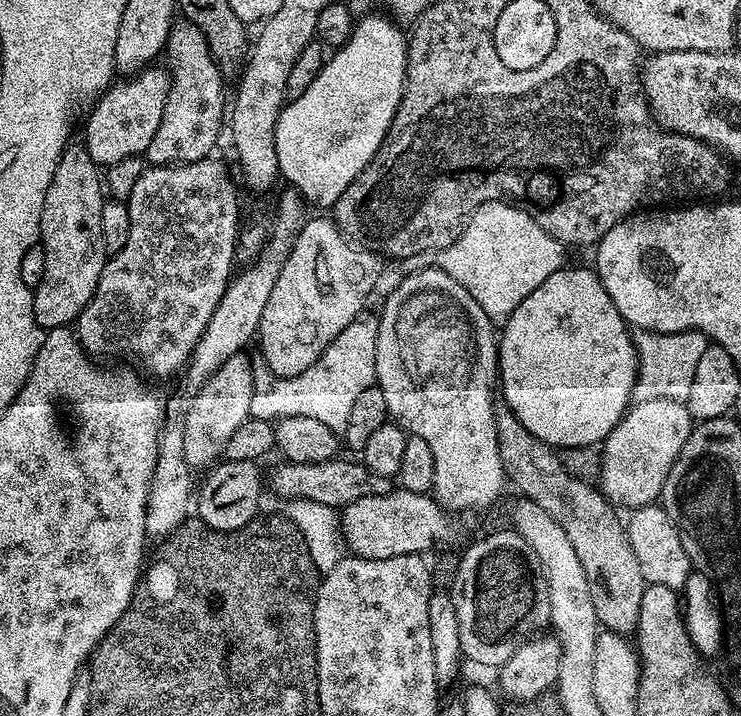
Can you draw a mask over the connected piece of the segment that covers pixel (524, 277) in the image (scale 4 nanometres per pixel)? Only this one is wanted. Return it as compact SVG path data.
M492 200L470 217L460 237L449 248L440 251L437 268L466 289L489 318L500 322L522 306L526 294L534 294L550 274L565 267L564 252L565 245L546 234L530 213L515 204Z

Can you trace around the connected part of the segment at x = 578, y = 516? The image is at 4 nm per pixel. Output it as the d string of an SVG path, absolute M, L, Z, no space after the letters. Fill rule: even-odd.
M503 402L497 403L494 410L494 430L498 434L498 454L502 458L507 483L511 487L513 484L523 499L542 506L542 510L546 510L546 514L550 514L550 518L562 526L570 546L574 546L574 554L578 554L578 562L582 562L582 570L586 570L586 582L590 582L590 602L594 602L597 621L610 632L635 633L646 585L642 578L642 566L638 566L638 558L628 541L625 521L616 517L617 509L609 504L599 487L566 474L566 466L562 466L557 449L534 438L534 434L530 434L530 430L518 422L516 415Z

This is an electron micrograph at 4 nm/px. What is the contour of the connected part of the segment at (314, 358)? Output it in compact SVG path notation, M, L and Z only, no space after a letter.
M309 219L307 223L305 223L304 229L296 235L296 243L293 244L292 249L288 251L286 262L278 274L278 282L274 282L274 290L270 290L270 298L266 302L266 310L262 310L262 322L260 323L260 331L258 333L258 344L260 340L261 353L259 352L259 355L262 357L265 366L268 367L274 375L290 377L302 374L304 370L310 369L310 366L313 366L314 362L318 362L320 355L327 350L330 344L334 342L351 323L361 319L363 312L360 311L367 306L368 299L371 298L372 291L375 290L376 283L380 280L380 263L382 263L382 260L377 253L361 250L336 227L331 219Z

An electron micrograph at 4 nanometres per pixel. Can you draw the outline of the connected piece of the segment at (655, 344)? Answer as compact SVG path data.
M699 330L679 332L637 331L634 336L636 345L636 387L634 396L641 400L678 400L687 401L690 386L694 383L694 370L706 347L706 337Z

